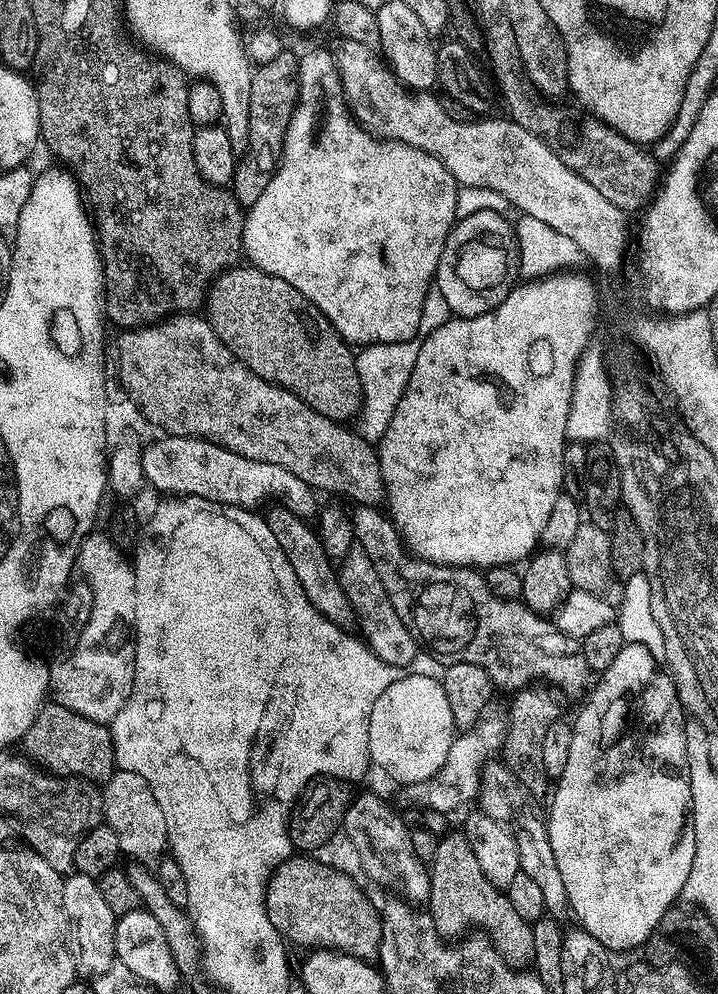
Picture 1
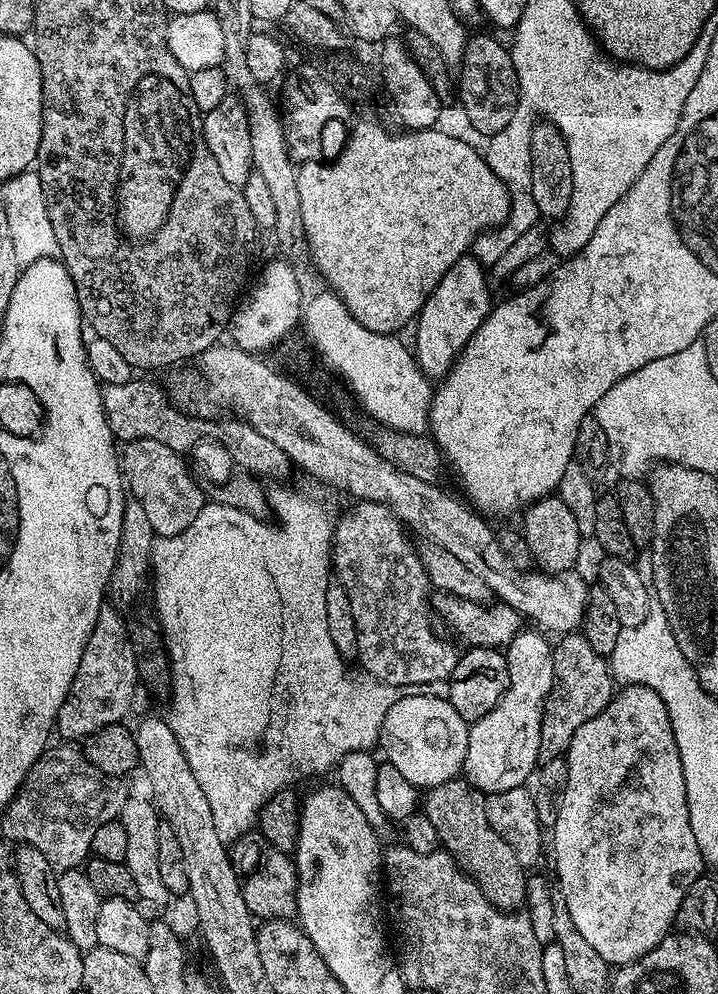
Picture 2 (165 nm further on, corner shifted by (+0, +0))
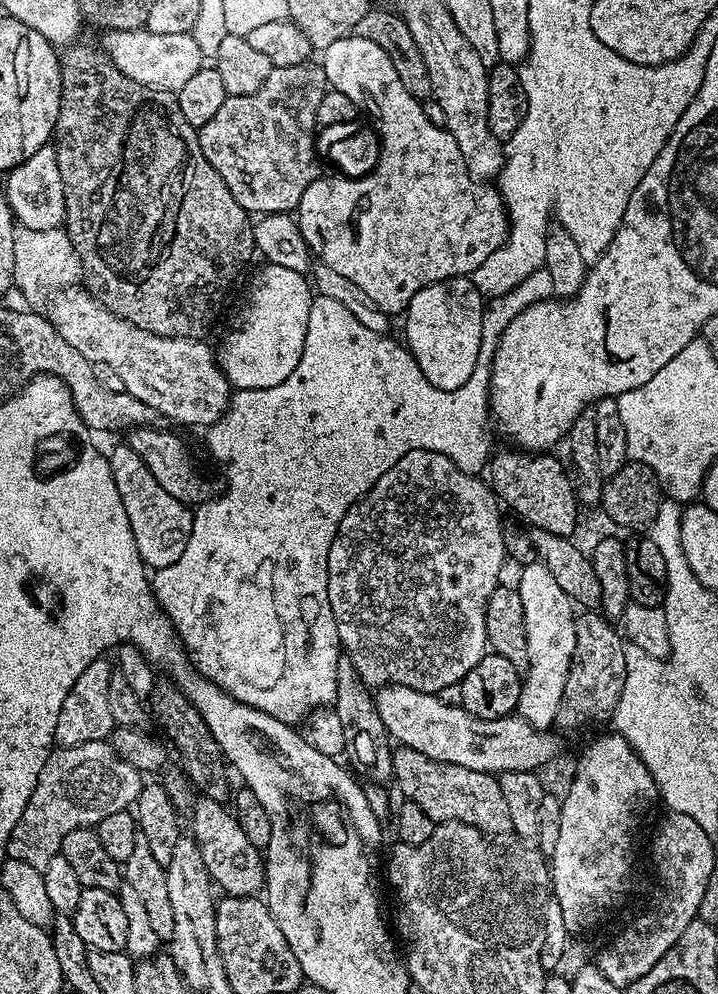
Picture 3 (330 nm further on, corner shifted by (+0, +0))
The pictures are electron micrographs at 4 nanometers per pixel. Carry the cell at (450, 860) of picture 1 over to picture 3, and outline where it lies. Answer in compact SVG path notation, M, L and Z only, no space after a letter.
M397 747L392 754L392 774L394 784L400 787L400 796L410 802L418 802L426 814L434 821L457 820L473 824L476 829L489 838L509 835L512 832L510 822L510 810L506 807L506 797L502 795L502 786L499 779L493 773L479 772L478 770L466 770L466 766L454 766L443 764L437 760L426 758L426 754L418 754L413 748Z

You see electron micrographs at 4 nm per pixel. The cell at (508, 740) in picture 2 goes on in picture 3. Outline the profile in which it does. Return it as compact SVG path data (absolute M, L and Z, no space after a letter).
M525 564L519 571L518 591L522 598L522 614L526 618L528 670L522 676L516 712L535 728L548 730L557 723L562 706L562 694L566 690L566 678L570 674L570 662L574 658L574 603L563 592L562 587L558 586L557 579L544 564Z

